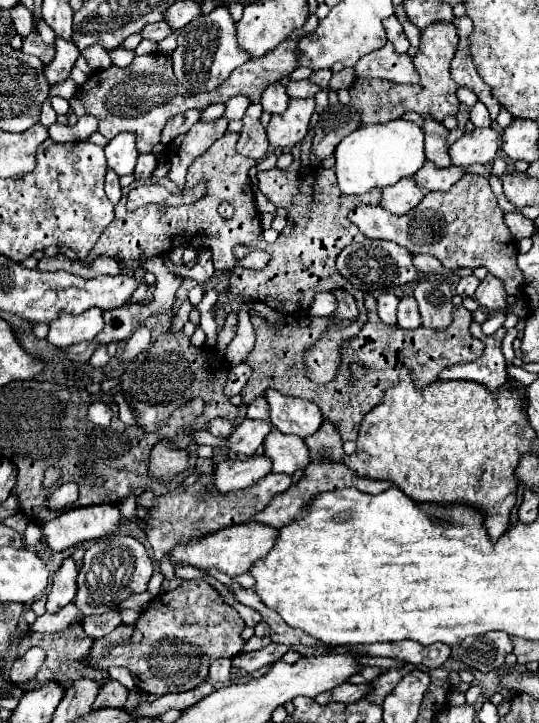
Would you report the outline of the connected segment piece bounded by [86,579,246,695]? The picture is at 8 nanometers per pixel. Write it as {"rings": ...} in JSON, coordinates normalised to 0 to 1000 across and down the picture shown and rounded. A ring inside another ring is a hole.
{"rings":[[[360,801],[360,804],[338,804],[334,812],[327,812],[323,817],[312,820],[297,820],[278,840],[260,851],[256,862],[249,867],[237,864],[221,864],[193,881],[174,884],[171,895],[167,895],[167,906],[160,906],[160,920],[178,923],[178,925],[200,925],[212,920],[226,920],[237,928],[245,928],[249,945],[260,956],[267,959],[286,959],[286,961],[308,961],[308,959],[334,959],[334,956],[353,956],[364,947],[378,945],[386,936],[386,923],[393,914],[408,911],[408,909],[434,909],[449,900],[449,895],[456,892],[456,887],[449,884],[449,873],[453,873],[453,859],[445,856],[445,851],[416,834],[412,823],[382,804],[375,801]],[[256,870],[263,876],[263,887],[260,889],[237,889],[245,873]],[[200,889],[215,889],[215,895],[208,898],[208,903],[200,906],[200,911],[189,911],[189,898]]]}

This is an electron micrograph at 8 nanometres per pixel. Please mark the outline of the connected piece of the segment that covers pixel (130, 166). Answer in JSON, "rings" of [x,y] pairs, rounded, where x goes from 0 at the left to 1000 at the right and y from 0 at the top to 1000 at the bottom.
{"rings":[[[219,184],[212,192],[200,195],[193,203],[197,220],[200,220],[200,234],[208,234],[215,242],[241,242],[252,228],[252,198],[245,184]]]}

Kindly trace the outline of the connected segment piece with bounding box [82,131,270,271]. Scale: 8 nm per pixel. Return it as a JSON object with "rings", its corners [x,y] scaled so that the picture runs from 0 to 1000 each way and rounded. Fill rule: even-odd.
{"rings":[[[419,181],[378,214],[371,214],[353,228],[349,242],[345,242],[345,261],[360,261],[367,253],[386,256],[382,270],[375,275],[367,275],[364,281],[338,284],[338,286],[308,286],[308,284],[286,284],[282,281],[282,284],[267,284],[267,286],[256,286],[252,292],[237,295],[234,292],[234,272],[237,272],[237,264],[245,264],[256,256],[256,250],[230,259],[226,275],[215,284],[212,306],[197,314],[197,320],[189,322],[189,328],[182,331],[182,336],[174,339],[174,344],[167,347],[167,353],[152,364],[167,367],[178,355],[197,353],[197,355],[215,358],[223,372],[249,375],[249,372],[263,369],[263,361],[275,355],[312,353],[323,342],[371,333],[375,344],[393,347],[397,369],[408,375],[430,375],[438,367],[453,367],[464,372],[494,369],[501,353],[490,347],[468,344],[453,358],[438,358],[430,353],[434,339],[442,339],[442,336],[468,339],[486,325],[482,295],[475,295],[471,267],[464,259],[464,245],[460,245],[460,237],[475,228],[475,223],[445,214],[438,209],[438,195],[442,195],[442,184]],[[412,278],[430,281],[430,286],[434,286],[430,303],[416,303],[404,297],[401,289]],[[453,361],[464,365],[456,365]]]}

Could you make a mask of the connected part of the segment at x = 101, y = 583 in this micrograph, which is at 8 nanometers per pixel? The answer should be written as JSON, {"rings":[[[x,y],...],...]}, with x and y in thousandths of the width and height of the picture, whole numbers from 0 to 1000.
{"rings":[[[237,740],[182,746],[156,768],[156,781],[145,793],[145,820],[137,826],[137,837],[156,851],[189,851],[219,842],[219,834],[226,834],[226,828],[271,817],[282,790],[282,773],[275,770],[267,754],[256,746]]]}

